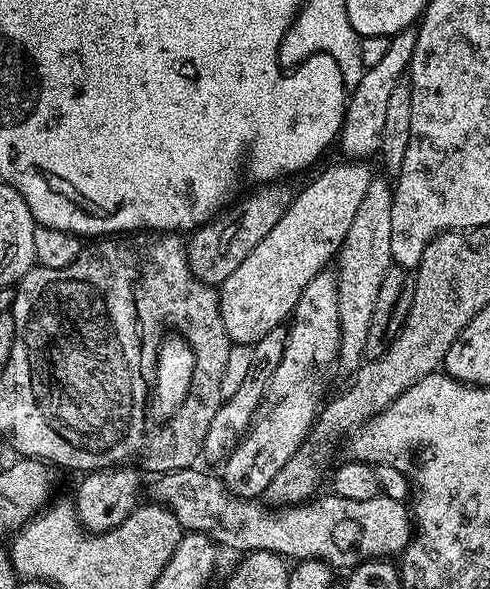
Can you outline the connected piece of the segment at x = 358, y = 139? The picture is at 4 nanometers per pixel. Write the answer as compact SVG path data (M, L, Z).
M414 27L406 28L391 37L389 50L373 66L363 69L361 82L350 89L347 97L347 109L343 115L343 125L337 137L337 148L344 152L351 162L367 162L378 153L381 146L381 134L385 127L387 103L393 94L393 86L408 75L411 59L417 46L417 31Z

